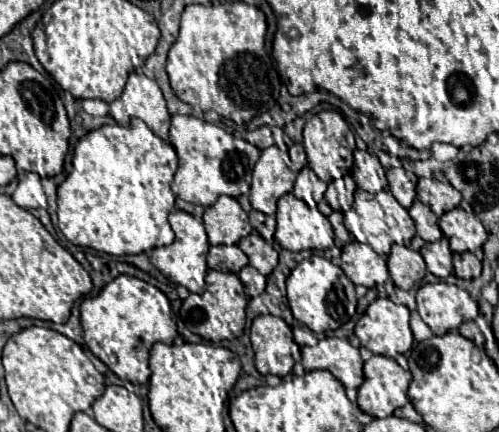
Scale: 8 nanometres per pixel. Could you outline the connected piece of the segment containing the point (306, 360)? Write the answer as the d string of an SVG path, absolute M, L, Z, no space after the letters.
M326 337L320 339L314 347L302 347L300 363L306 371L330 371L338 381L342 381L344 387L358 389L360 383L364 383L364 361L360 357L360 351L352 347L346 339Z

